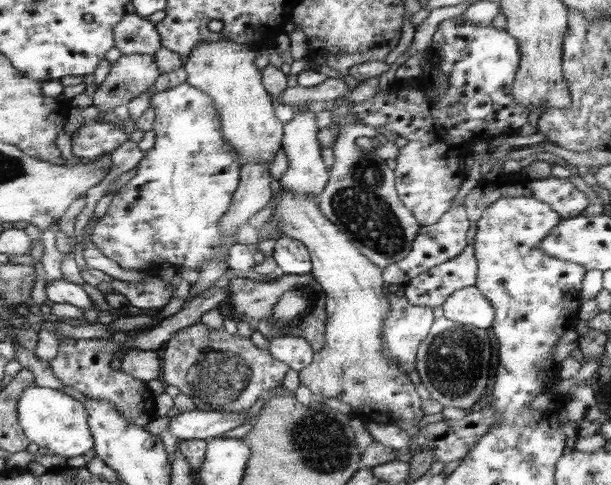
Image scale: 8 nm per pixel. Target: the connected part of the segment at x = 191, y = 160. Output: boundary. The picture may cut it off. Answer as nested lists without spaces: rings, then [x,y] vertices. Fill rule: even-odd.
[[[179,84],[151,95],[155,109],[155,144],[136,166],[135,176],[116,191],[104,216],[97,220],[91,233],[97,248],[125,270],[159,273],[161,263],[169,262],[177,270],[198,270],[210,262],[216,252],[229,254],[238,242],[236,230],[220,231],[220,220],[226,216],[234,193],[241,182],[242,165],[236,148],[224,139],[214,100],[195,85]],[[146,264],[152,266],[146,269]]]

